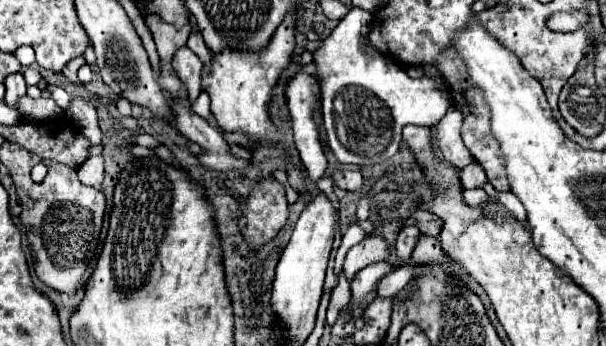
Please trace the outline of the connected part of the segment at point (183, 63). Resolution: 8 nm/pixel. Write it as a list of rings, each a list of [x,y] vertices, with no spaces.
[[[181,48],[173,58],[173,70],[177,72],[179,80],[187,86],[189,102],[195,102],[201,92],[201,82],[199,82],[201,68],[203,68],[203,62],[189,48]]]

